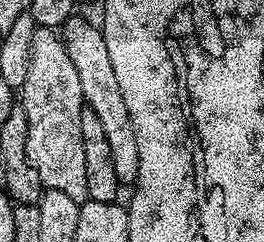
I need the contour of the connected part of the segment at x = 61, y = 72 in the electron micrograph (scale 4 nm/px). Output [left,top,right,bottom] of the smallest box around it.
[19,28,89,204]

